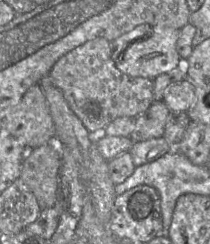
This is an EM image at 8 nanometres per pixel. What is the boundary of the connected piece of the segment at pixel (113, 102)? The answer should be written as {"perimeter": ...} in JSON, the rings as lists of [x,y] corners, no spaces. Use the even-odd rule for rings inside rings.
{"perimeter":[[[104,36],[85,42],[62,56],[49,73],[71,110],[84,127],[98,136],[116,118],[136,118],[154,102],[154,79],[131,77],[119,71],[112,59],[111,42]]]}

